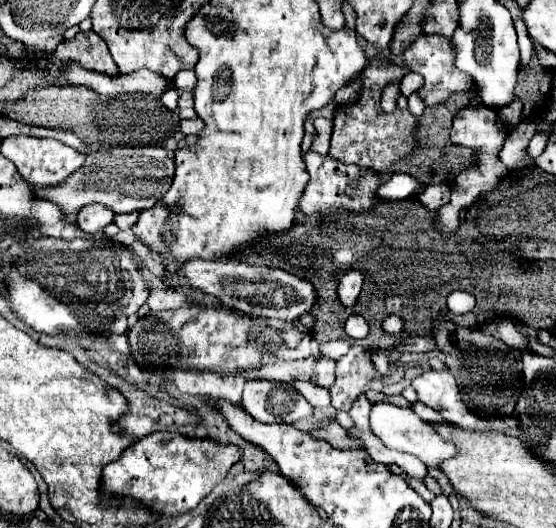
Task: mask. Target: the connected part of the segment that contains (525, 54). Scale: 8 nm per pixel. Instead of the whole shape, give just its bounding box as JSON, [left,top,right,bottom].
[513,18,533,64]

